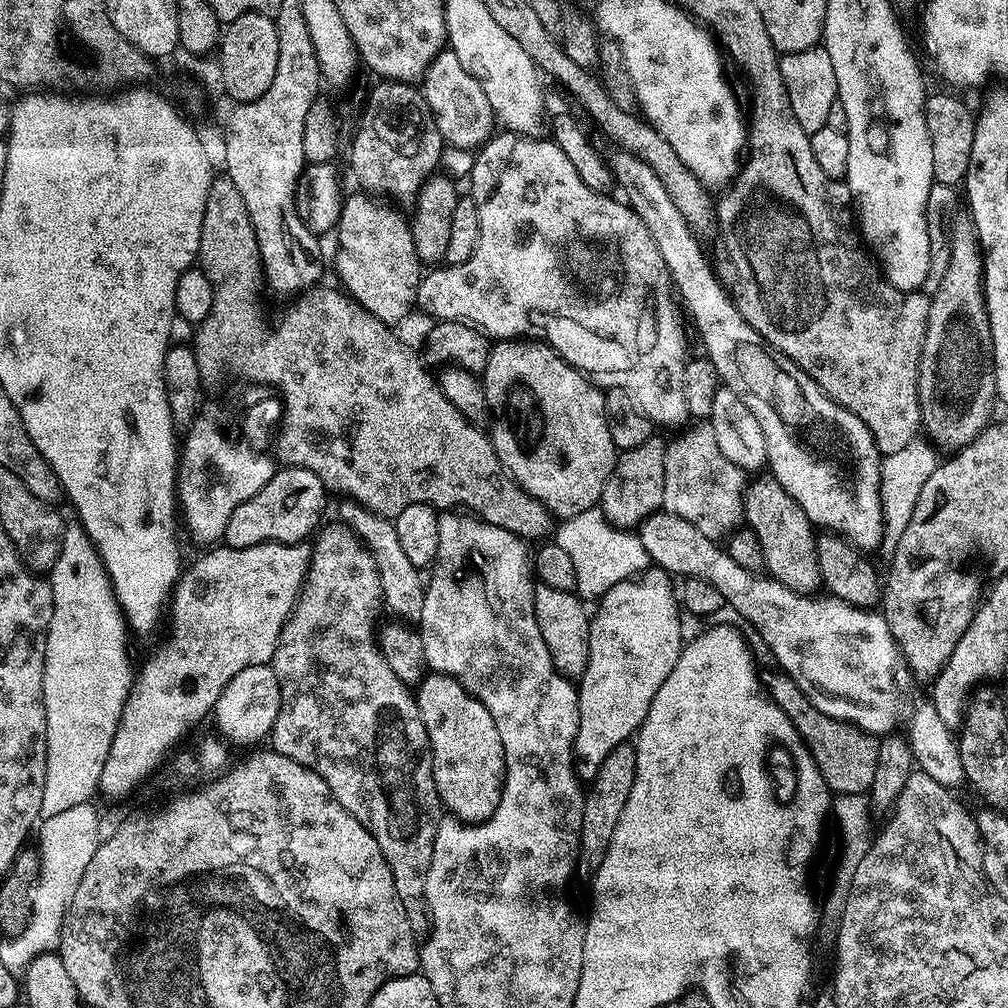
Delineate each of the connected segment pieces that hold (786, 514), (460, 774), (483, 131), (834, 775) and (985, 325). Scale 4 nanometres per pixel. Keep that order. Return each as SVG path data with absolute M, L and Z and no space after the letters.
M770 474L761 475L761 480L756 480L747 485L744 494L744 520L747 527L758 534L758 542L762 542L762 554L764 555L764 568L771 579L776 580L782 586L786 586L791 592L815 593L821 587L820 570L818 568L818 554L816 553L817 533L814 525L806 518L802 506L782 490L779 482Z
M441 672L425 675L414 695L426 726L428 745L432 751L434 786L440 795L441 805L447 811L449 808L451 815L465 824L483 824L498 810L498 802L504 793L504 747L498 726L494 726L494 718L490 718L490 710L486 710L486 706L482 706L482 702L470 695L453 676Z
M451 50L436 55L422 81L422 91L445 145L453 149L479 150L492 139L494 117L486 90L482 90L479 82L466 70L466 66L462 66L462 62L458 62Z
M779 670L773 672L769 680L767 677L766 690L804 739L822 778L828 784L829 793L867 793L874 782L874 770L880 753L877 737L871 732L864 732L857 724L848 724L845 720L830 718L830 714L822 714L822 710L805 700L802 690L798 690L792 679Z
M957 211L950 221L950 266L946 266L946 278L942 278L942 286L938 286L930 299L932 305L918 362L920 423L923 435L934 448L954 454L972 444L972 439L988 427L993 419L992 407L998 404L988 302L984 299L984 252L976 236L971 211Z

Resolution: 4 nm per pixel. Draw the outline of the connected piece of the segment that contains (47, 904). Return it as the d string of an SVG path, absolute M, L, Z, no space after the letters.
M89 802L74 806L54 814L54 818L43 818L39 825L40 881L34 890L30 922L20 936L7 941L8 945L2 952L2 959L12 972L23 973L33 961L45 953L55 953L60 947L62 926L74 898L74 890L78 890L78 882L82 882L82 874L86 874L86 866L90 866L90 858L94 858L94 850L102 839L100 816L94 805Z

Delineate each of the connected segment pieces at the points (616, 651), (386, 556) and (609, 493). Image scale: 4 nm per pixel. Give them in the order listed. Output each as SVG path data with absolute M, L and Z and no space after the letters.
M649 566L639 576L618 582L595 605L588 626L588 665L583 676L578 680L580 693L580 721L576 735L574 756L580 765L579 775L591 778L596 768L614 746L627 744L639 732L646 714L650 710L650 702L654 702L654 694L662 682L666 682L670 670L674 670L674 662L678 662L682 639L680 640L680 616L682 609L677 589L672 588L673 577L662 568Z
M352 502L347 505L342 516L343 523L353 529L372 551L374 562L377 564L378 574L381 576L381 588L383 594L383 607L389 612L392 611L398 618L408 618L412 616L418 618L422 612L422 605L425 602L425 583L420 576L421 571L416 568L410 558L403 553L402 546L399 545L396 525L391 519L376 516L361 508L359 504Z
M653 434L642 446L620 452L616 465L600 495L598 507L615 528L636 530L648 516L661 511L664 506L664 483L666 482L666 444L659 435Z

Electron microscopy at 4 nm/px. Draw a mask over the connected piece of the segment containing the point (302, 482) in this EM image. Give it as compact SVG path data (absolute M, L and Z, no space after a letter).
M281 467L234 514L230 514L230 522L226 522L223 543L230 548L245 548L259 544L299 544L307 541L321 527L320 515L324 512L324 483L305 468Z

